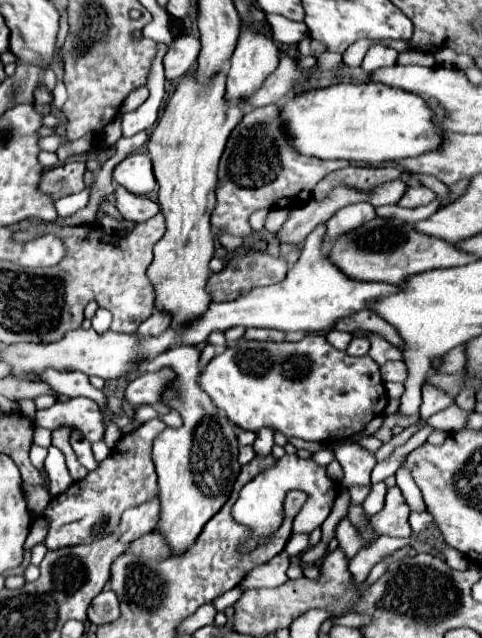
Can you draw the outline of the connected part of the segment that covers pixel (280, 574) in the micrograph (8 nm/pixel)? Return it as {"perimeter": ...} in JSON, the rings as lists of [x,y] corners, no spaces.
{"perimeter":[[[283,551],[281,555],[273,557],[273,561],[269,561],[267,565],[261,565],[261,567],[255,567],[253,571],[249,571],[245,575],[245,579],[239,583],[239,587],[243,591],[247,591],[247,589],[255,589],[255,587],[283,585],[289,579],[287,567],[289,567],[289,555]]]}

